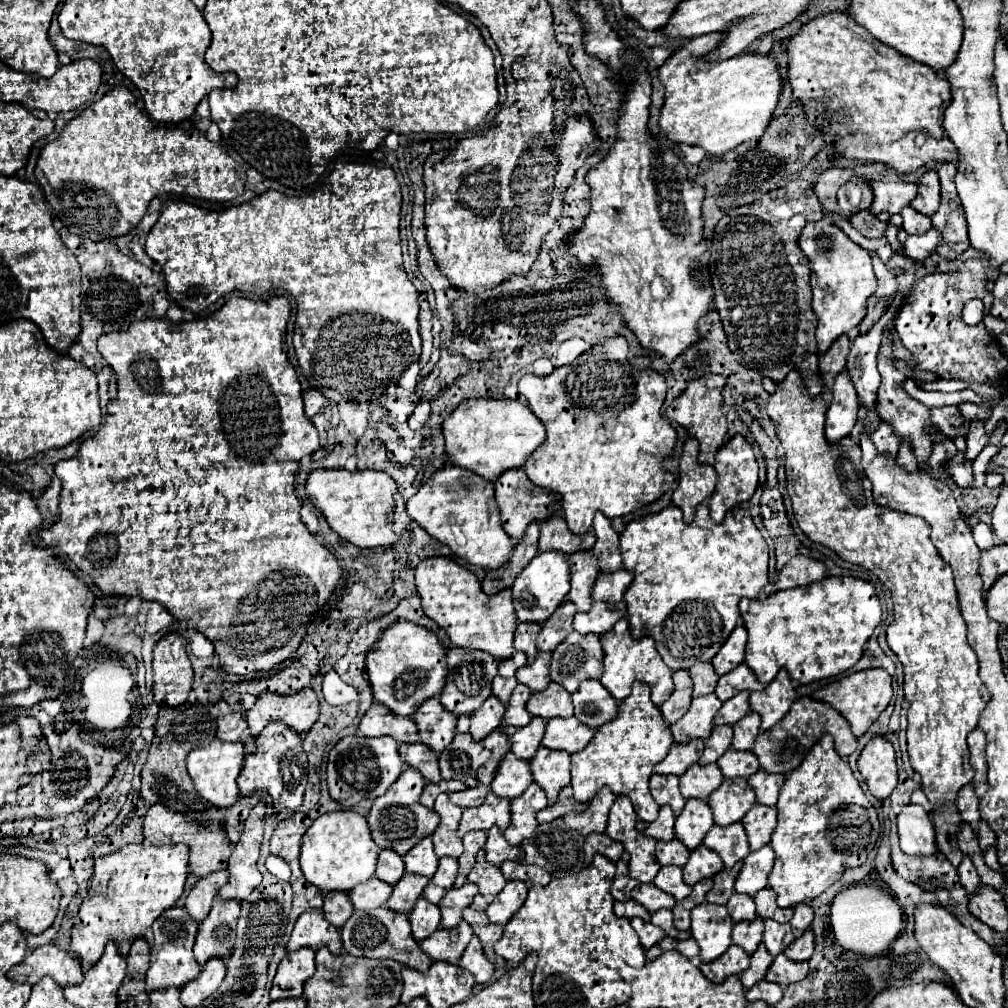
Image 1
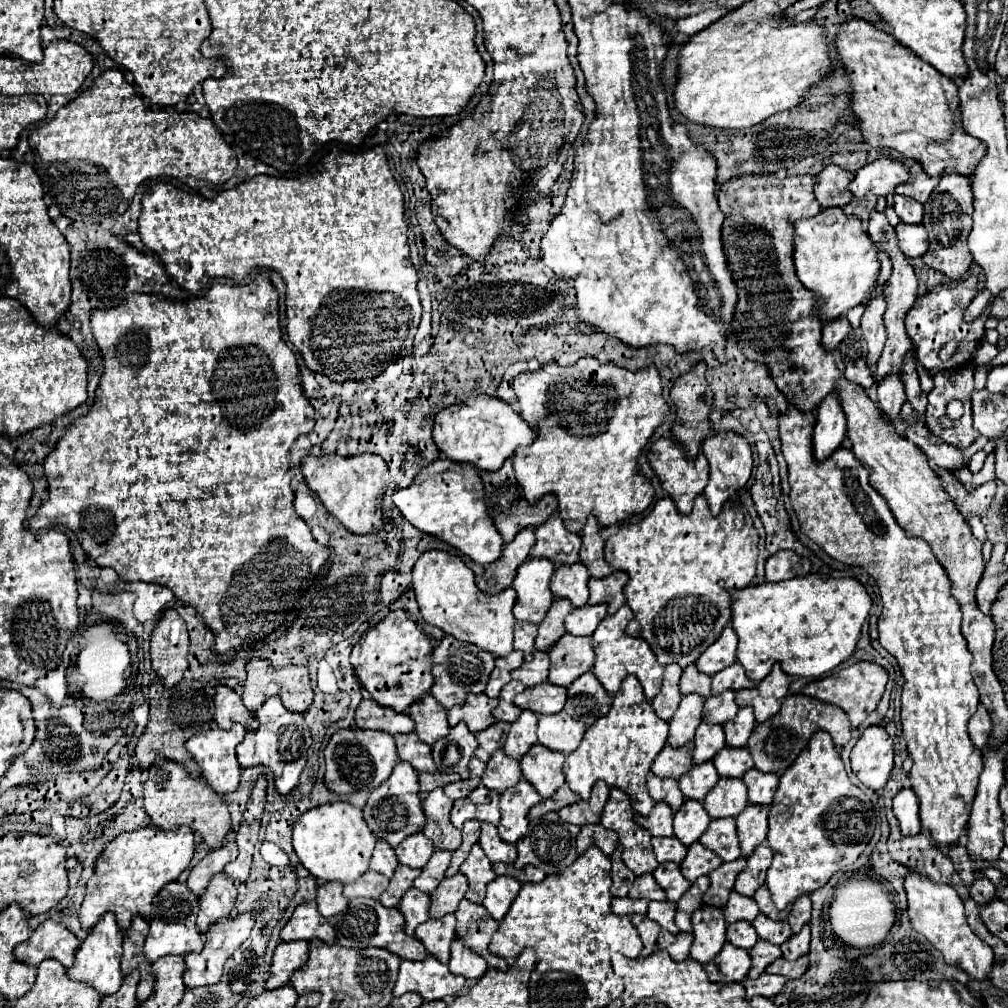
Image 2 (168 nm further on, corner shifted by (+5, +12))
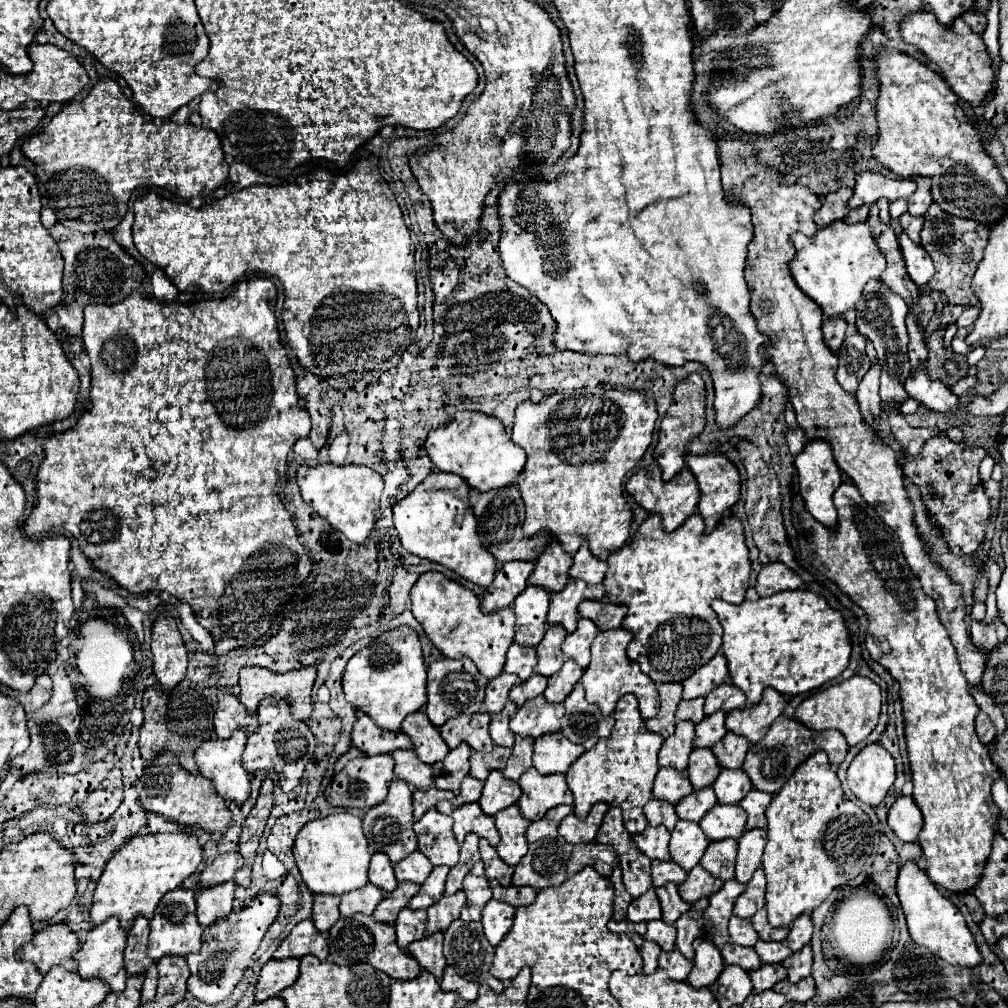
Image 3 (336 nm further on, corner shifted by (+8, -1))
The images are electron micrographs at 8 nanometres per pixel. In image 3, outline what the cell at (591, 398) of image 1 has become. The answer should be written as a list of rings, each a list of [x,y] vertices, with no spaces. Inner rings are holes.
[[[604,385],[594,389],[584,387],[574,391],[556,391],[542,397],[538,403],[532,399],[522,401],[516,407],[512,439],[528,455],[528,463],[516,479],[526,507],[526,519],[522,525],[524,535],[532,537],[538,531],[550,531],[558,537],[564,551],[572,555],[578,551],[582,541],[590,543],[590,551],[596,557],[602,551],[624,547],[632,537],[634,513],[622,493],[622,481],[650,447],[656,419],[656,401],[644,391],[618,391],[614,387],[606,389]]]

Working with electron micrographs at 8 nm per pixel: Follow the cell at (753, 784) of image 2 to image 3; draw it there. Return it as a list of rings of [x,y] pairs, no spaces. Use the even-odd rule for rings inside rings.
[[[750,789],[750,793],[740,801],[740,807],[748,813],[748,829],[756,829],[756,827],[766,827],[766,807],[772,801],[772,795],[768,795],[766,791],[758,791],[758,789]]]

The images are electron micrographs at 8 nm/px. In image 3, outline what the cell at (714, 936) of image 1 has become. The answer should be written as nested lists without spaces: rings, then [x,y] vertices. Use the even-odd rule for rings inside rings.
[[[698,937],[694,943],[694,967],[688,975],[688,983],[692,987],[708,987],[712,985],[720,971],[724,969],[724,959],[720,955],[720,949],[714,947],[714,943],[710,943],[710,939],[706,937]]]

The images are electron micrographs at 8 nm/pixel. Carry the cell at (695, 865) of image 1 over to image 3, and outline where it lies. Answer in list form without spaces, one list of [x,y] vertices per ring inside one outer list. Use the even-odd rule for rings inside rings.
[[[696,865],[692,871],[688,871],[688,877],[684,883],[678,885],[680,897],[688,903],[698,901],[700,897],[710,897],[724,885],[722,879],[716,879],[708,871],[704,871],[700,865]]]

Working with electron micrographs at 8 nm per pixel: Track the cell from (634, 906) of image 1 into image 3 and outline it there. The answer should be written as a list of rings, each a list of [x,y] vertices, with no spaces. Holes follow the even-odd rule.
[[[610,921],[608,923],[608,929],[612,931],[612,933],[626,933],[626,935],[630,935],[630,933],[638,933],[638,935],[644,935],[646,933],[646,923],[644,921],[640,921],[640,923],[632,923],[632,921]]]

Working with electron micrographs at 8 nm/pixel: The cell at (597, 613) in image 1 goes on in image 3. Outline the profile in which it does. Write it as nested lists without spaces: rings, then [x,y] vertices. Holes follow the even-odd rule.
[[[580,619],[578,629],[570,633],[562,643],[564,655],[574,659],[582,669],[586,669],[590,663],[590,645],[596,633],[598,633],[598,627],[590,619]]]

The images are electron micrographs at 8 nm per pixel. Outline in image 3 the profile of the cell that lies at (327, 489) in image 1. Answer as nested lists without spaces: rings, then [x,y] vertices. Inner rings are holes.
[[[302,465],[296,473],[302,499],[324,517],[334,529],[342,531],[352,543],[364,543],[376,525],[376,509],[384,489],[380,473],[366,465]]]

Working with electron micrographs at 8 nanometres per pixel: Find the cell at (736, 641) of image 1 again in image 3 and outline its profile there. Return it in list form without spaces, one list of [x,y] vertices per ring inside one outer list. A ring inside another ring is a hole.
[[[718,651],[704,667],[700,667],[700,671],[696,671],[686,681],[682,681],[682,685],[684,685],[682,697],[684,699],[704,697],[714,687],[722,685],[726,679],[728,679],[728,663],[726,663],[726,657]]]

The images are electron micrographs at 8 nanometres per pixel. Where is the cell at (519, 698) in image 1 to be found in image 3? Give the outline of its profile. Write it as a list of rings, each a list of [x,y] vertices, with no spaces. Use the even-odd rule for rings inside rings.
[[[508,701],[504,711],[492,715],[492,721],[490,721],[490,737],[496,745],[504,745],[504,747],[512,747],[514,743],[514,733],[510,731],[508,727],[508,721],[512,715],[516,715],[518,711],[518,705],[514,701]]]

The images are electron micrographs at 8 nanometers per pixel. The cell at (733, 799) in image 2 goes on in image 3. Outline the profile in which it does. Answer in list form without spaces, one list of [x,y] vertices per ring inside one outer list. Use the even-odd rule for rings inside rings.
[[[716,803],[700,819],[700,827],[710,841],[720,841],[726,837],[738,839],[746,829],[746,815],[744,815],[744,809],[738,805]]]

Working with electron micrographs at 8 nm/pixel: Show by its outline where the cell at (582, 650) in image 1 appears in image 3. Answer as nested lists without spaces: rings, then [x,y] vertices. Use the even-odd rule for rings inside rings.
[[[566,659],[562,669],[556,675],[548,677],[548,687],[544,691],[544,697],[550,703],[562,703],[570,695],[574,685],[580,681],[582,673],[584,673],[584,669],[576,661]]]

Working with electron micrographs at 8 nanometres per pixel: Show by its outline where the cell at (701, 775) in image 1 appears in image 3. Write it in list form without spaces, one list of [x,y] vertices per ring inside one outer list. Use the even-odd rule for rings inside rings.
[[[704,787],[704,789],[692,791],[684,799],[680,799],[680,803],[676,803],[676,813],[680,819],[698,821],[714,805],[716,805],[716,795],[714,795],[712,787]]]

